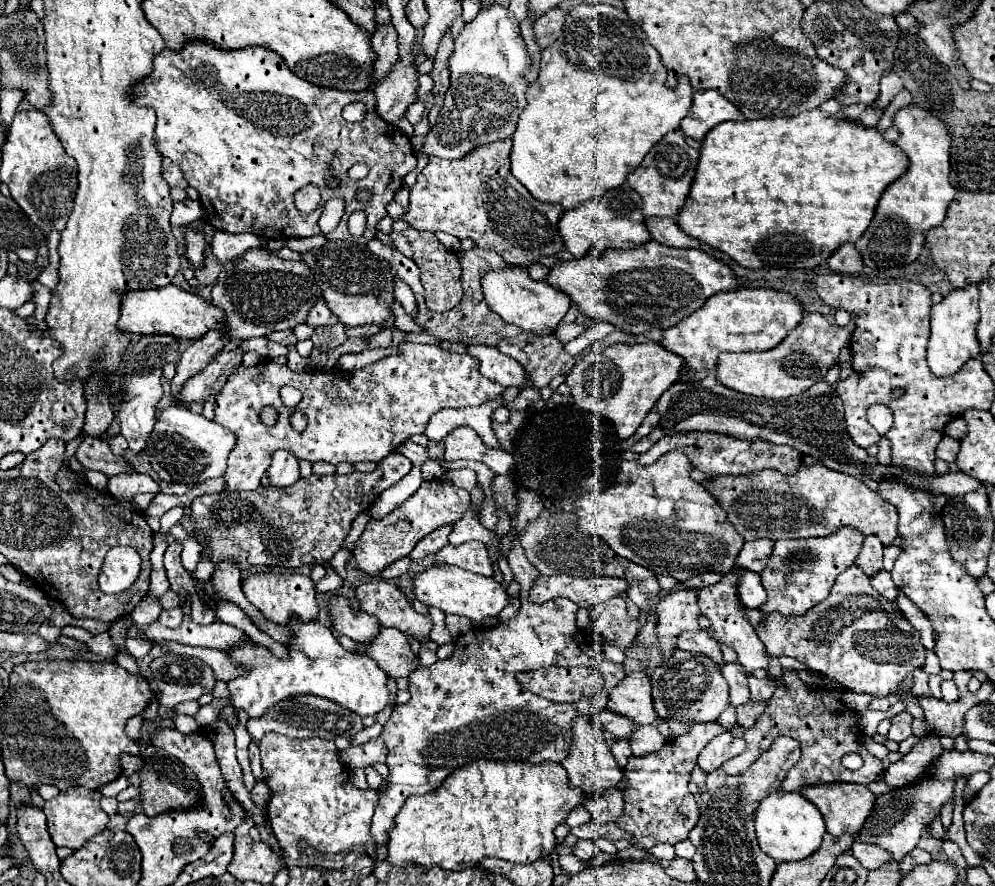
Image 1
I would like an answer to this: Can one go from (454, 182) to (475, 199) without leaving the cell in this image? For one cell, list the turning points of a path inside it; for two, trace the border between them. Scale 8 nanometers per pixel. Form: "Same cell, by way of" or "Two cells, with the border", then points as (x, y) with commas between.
Same cell, by way of (463, 193)

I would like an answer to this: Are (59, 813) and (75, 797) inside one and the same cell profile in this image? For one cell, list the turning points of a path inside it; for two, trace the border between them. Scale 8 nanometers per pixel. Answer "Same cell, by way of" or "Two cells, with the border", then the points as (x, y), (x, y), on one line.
Same cell, by way of (59, 812)

